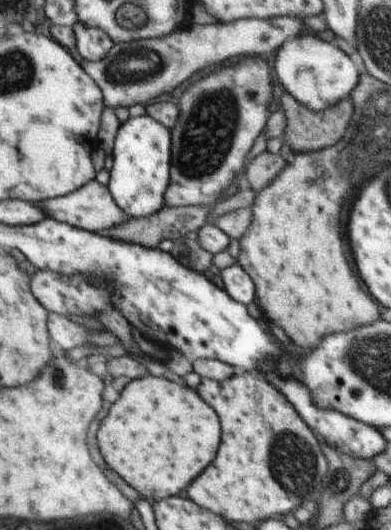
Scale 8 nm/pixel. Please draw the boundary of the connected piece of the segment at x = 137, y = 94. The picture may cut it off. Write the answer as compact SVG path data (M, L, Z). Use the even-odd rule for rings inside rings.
M295 17L279 19L239 19L235 23L193 25L163 39L147 39L114 44L102 31L77 21L72 29L76 36L77 53L83 58L83 70L102 90L104 109L145 104L148 100L171 93L175 87L191 79L193 73L211 65L221 65L249 56L268 57L279 50L283 43L298 36L301 21ZM173 41L177 45L173 47Z

